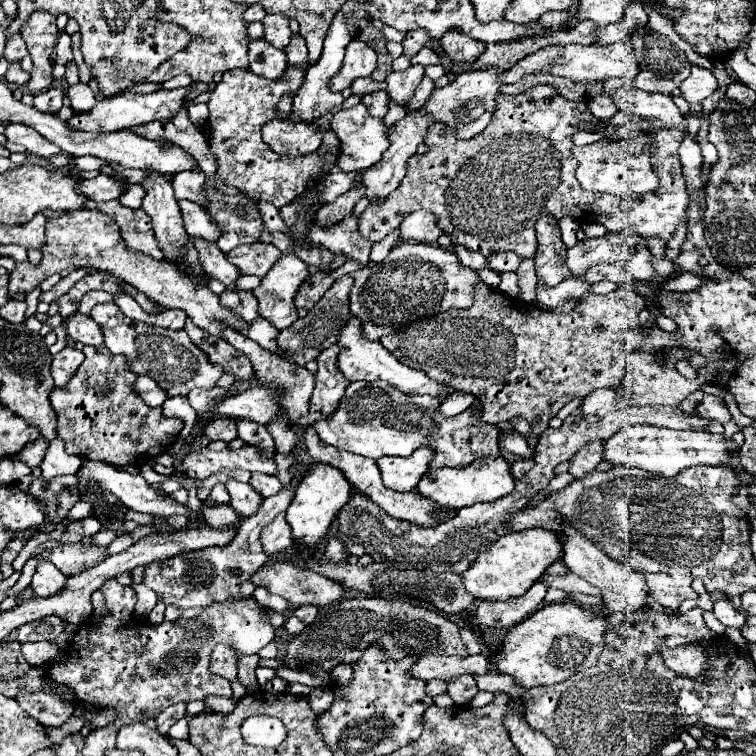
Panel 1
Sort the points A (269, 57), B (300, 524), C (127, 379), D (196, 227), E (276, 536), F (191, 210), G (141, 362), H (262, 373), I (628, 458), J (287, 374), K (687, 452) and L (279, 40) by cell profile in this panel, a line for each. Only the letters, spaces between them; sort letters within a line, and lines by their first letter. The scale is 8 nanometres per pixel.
A
B
C
D F
E
G
H J
I K
L

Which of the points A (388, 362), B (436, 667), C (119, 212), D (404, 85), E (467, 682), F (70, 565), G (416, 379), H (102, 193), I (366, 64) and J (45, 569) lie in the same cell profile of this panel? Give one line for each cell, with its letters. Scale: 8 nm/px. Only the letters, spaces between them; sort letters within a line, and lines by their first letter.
A G
B
C
D
E
F
H
I
J

